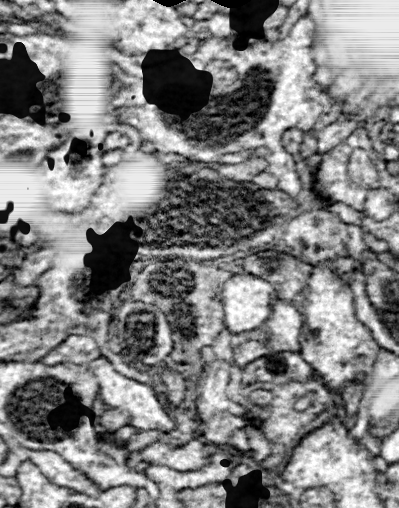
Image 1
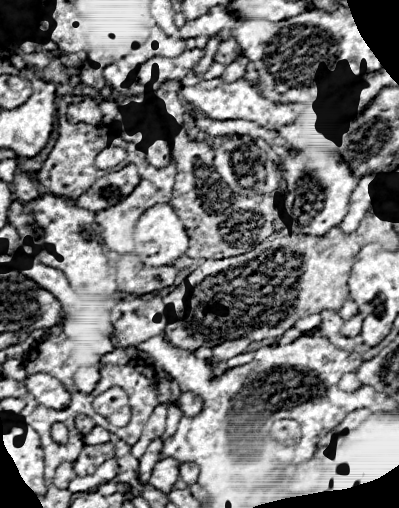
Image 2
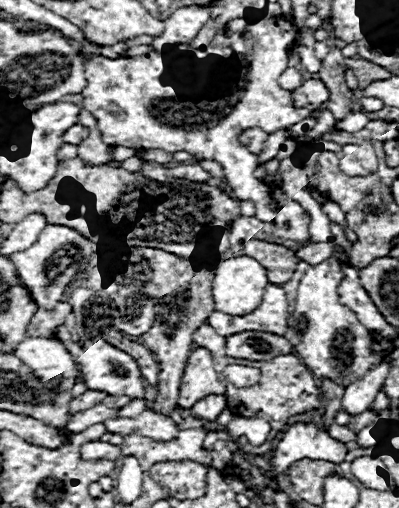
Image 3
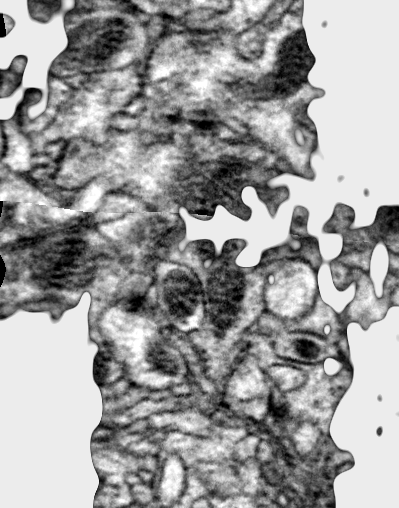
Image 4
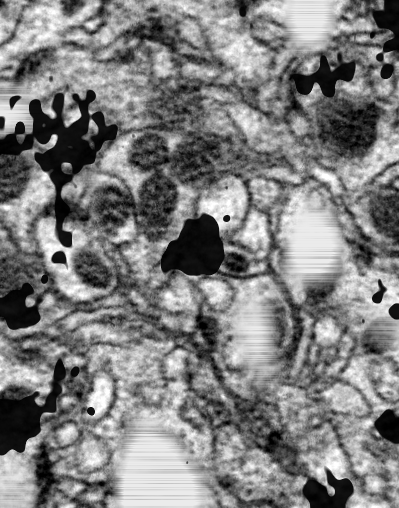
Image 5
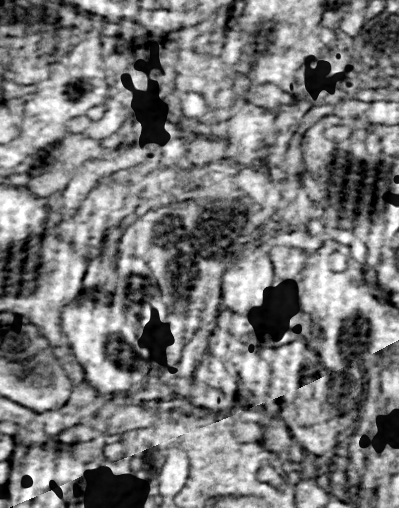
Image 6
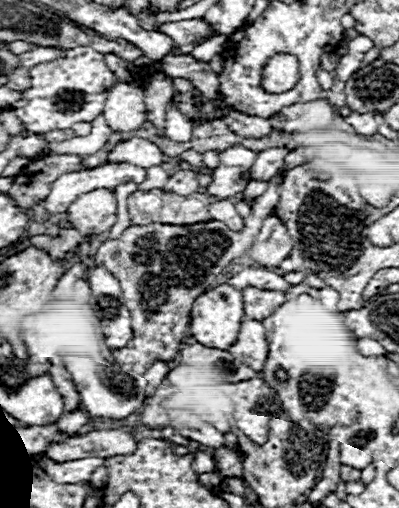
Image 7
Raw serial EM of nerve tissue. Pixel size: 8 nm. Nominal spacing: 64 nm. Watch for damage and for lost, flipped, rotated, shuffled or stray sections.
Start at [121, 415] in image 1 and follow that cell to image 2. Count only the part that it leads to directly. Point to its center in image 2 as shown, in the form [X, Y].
[235, 69]

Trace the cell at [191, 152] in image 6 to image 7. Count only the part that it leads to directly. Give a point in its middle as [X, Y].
[184, 182]

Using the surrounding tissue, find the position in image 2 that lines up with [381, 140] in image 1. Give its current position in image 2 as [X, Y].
[110, 442]

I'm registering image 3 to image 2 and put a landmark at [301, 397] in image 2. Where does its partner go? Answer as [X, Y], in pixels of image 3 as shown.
[155, 95]

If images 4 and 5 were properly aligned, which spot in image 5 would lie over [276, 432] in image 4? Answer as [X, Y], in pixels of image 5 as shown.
[205, 345]

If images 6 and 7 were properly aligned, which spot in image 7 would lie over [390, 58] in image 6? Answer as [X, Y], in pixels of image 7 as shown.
[381, 106]

